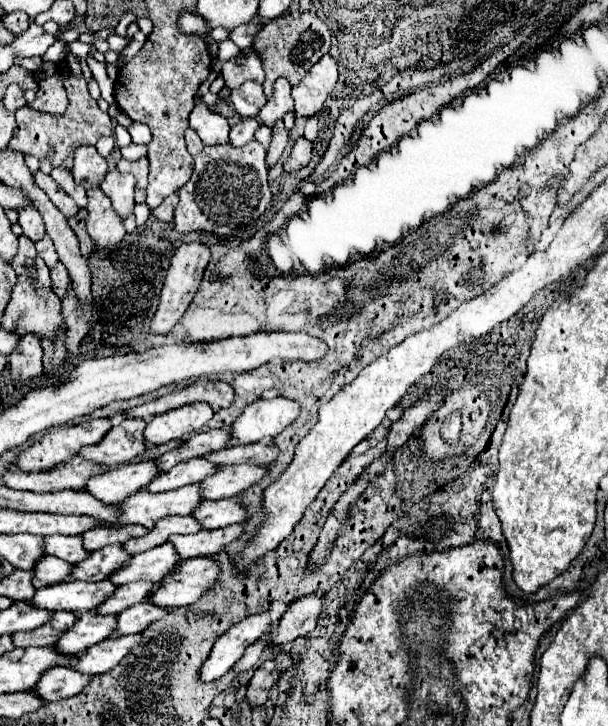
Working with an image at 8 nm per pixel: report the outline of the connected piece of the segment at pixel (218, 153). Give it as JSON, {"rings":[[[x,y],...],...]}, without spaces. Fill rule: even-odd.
{"rings":[[[186,130],[186,146],[194,158],[192,178],[178,190],[180,202],[174,210],[174,224],[180,234],[188,232],[212,232],[230,234],[240,226],[256,222],[272,200],[268,186],[268,166],[264,162],[266,148],[256,140],[234,148],[232,144],[204,146],[198,134]]]}

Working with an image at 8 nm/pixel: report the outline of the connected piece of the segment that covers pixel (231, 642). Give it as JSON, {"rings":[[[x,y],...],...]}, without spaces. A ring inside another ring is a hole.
{"rings":[[[260,612],[260,614],[248,616],[246,620],[234,624],[214,644],[210,658],[206,660],[206,664],[202,664],[200,680],[212,682],[224,676],[228,670],[232,670],[232,666],[242,658],[244,650],[268,634],[270,624],[272,624],[270,612]]]}

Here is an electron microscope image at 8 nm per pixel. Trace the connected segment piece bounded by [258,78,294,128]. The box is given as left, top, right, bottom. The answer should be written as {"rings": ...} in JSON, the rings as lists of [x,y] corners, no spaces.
{"rings":[[[278,78],[274,84],[274,94],[268,98],[266,106],[262,108],[262,112],[258,114],[260,122],[266,124],[268,128],[274,128],[274,124],[278,120],[284,118],[284,114],[294,112],[294,100],[290,96],[290,82],[286,78]]]}

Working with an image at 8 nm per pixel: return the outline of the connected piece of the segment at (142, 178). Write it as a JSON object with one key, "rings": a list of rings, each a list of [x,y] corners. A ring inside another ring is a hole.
{"rings":[[[140,158],[140,160],[136,160],[136,162],[120,160],[120,162],[118,162],[118,170],[120,170],[122,174],[126,174],[126,172],[134,174],[138,188],[146,188],[146,186],[148,186],[148,158]]]}

